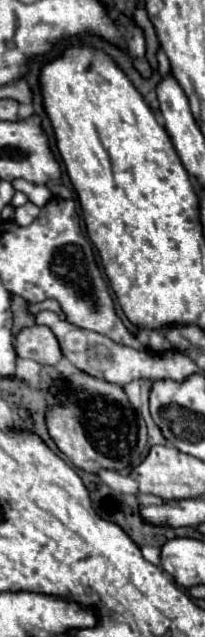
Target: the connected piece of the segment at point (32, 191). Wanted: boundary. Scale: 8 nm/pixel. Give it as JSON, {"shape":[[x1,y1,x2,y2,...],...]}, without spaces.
{"shape":[[25,181,25,195,29,197,29,201,37,203,37,207,43,207,49,201,51,191,45,185,33,185,33,183]]}

